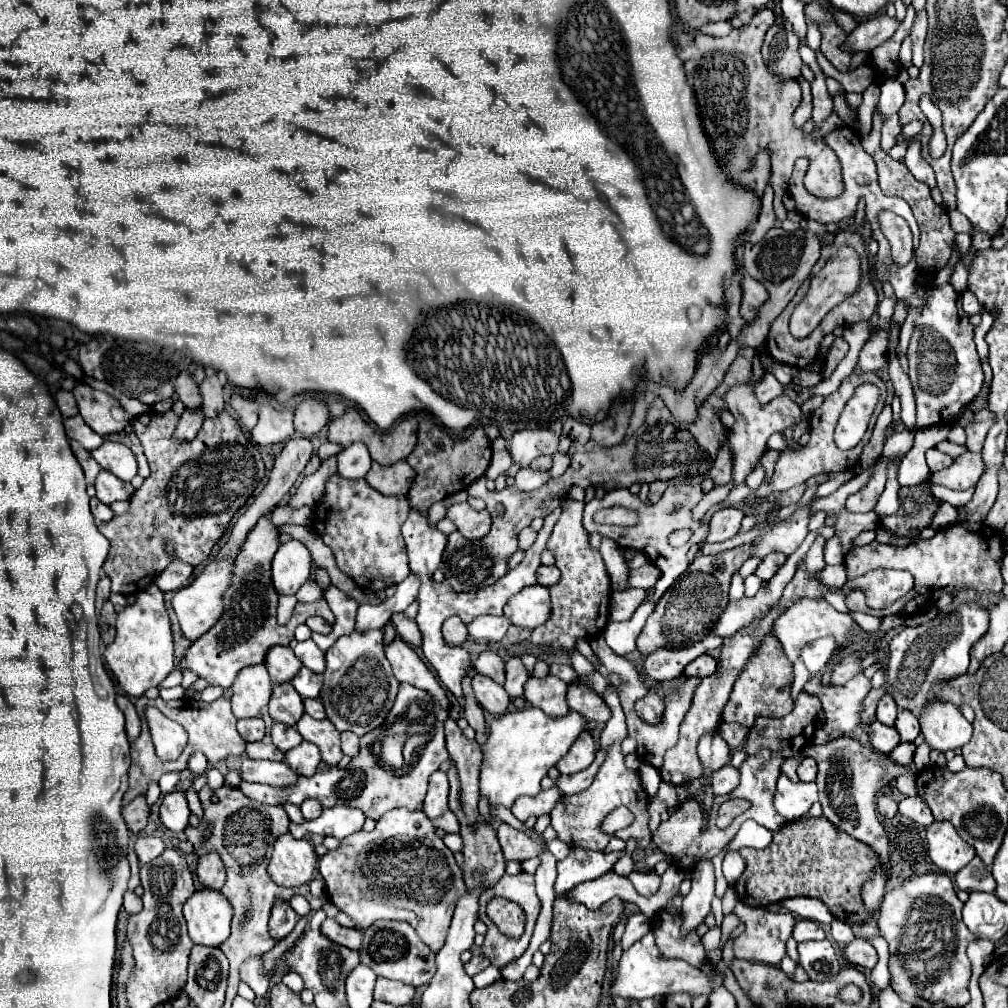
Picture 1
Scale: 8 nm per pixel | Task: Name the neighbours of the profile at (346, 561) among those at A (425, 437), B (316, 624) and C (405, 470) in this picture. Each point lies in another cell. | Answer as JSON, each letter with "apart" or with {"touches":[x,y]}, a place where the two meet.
{"A":{"touches":[409,502]},"B":"apart","C":{"touches":[381,492]}}

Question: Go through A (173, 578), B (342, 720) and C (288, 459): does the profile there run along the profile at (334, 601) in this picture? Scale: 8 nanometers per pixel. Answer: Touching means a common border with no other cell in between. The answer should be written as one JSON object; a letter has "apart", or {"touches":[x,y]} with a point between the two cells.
{"A":"apart","B":{"touches":[338,638]},"C":"apart"}

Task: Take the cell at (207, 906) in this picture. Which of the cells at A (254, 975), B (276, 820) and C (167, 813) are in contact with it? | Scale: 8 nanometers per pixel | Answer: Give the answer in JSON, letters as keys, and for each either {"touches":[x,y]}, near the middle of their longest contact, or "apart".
{"A":"apart","B":{"touches":[231,916]},"C":"apart"}

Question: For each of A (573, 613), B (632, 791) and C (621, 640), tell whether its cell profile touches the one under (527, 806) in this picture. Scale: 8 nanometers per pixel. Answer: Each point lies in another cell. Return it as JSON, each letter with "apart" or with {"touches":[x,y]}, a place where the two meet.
{"A":"apart","B":{"touches":[555,804]},"C":"apart"}

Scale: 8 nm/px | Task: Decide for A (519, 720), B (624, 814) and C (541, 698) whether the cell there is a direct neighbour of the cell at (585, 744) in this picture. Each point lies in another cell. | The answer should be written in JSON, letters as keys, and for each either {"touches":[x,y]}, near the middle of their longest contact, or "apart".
{"A":{"touches":[570,746]},"B":"apart","C":"apart"}

